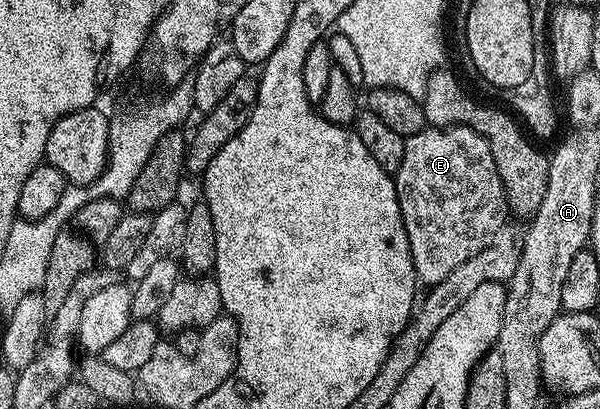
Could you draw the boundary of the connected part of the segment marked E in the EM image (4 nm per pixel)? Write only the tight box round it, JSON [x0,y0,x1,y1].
[395,125,507,287]

